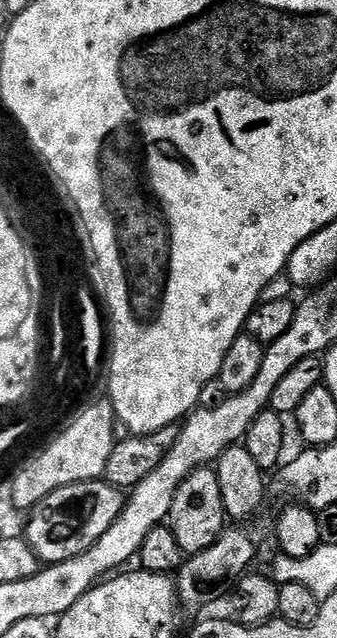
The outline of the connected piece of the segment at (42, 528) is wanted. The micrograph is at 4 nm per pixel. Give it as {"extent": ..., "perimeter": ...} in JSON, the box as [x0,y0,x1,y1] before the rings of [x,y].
{"extent":[26,478,124,565],"perimeter":[[[103,478],[61,486],[34,505],[27,520],[26,542],[44,565],[60,564],[91,549],[123,513],[124,503],[124,493]]]}

